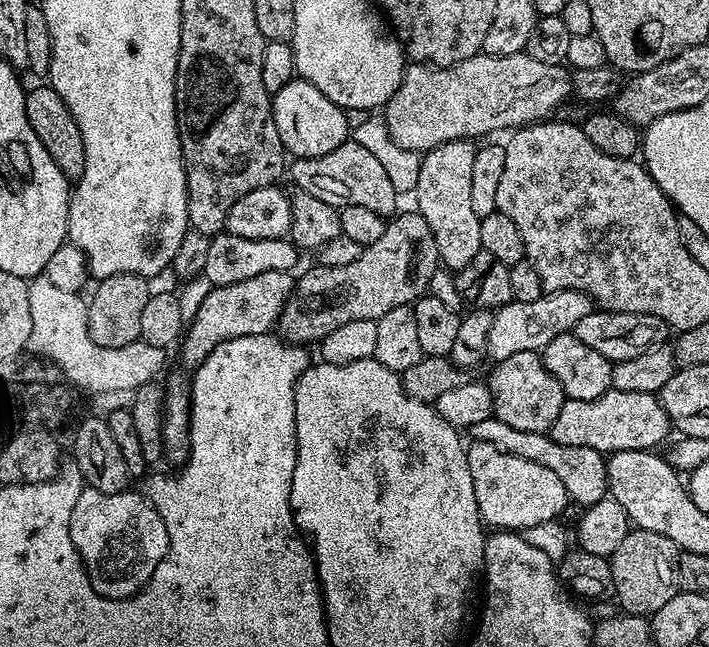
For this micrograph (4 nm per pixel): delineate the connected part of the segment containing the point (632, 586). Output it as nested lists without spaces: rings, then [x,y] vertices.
[[[633,527],[626,534],[626,538],[622,538],[618,550],[614,550],[614,554],[610,558],[614,574],[614,600],[624,607],[621,609],[629,616],[651,618],[658,610],[662,610],[662,606],[666,606],[666,602],[670,602],[670,598],[674,598],[674,594],[678,591],[677,559],[678,549],[670,542],[670,538],[666,538],[662,534],[654,534],[650,530]]]

